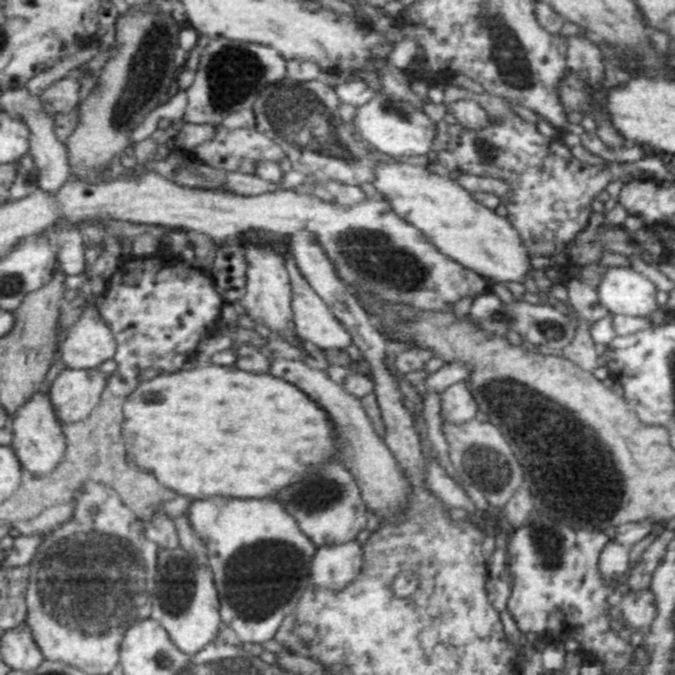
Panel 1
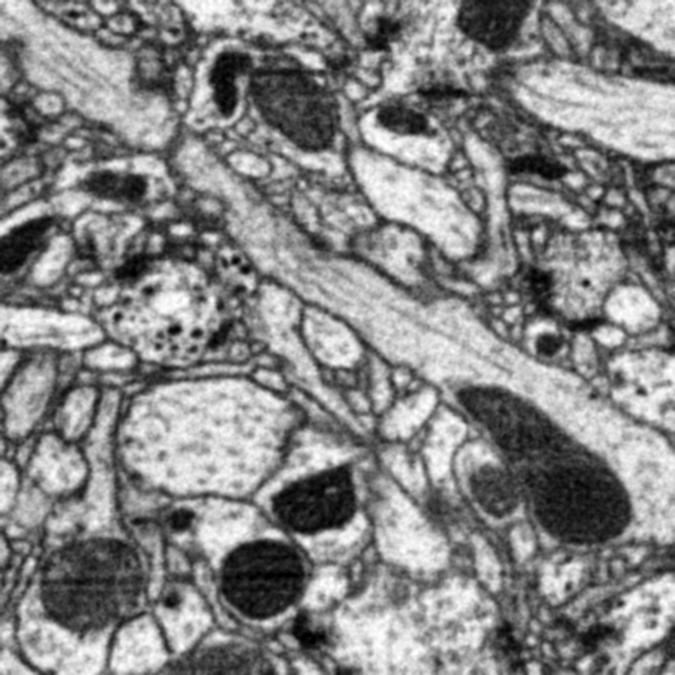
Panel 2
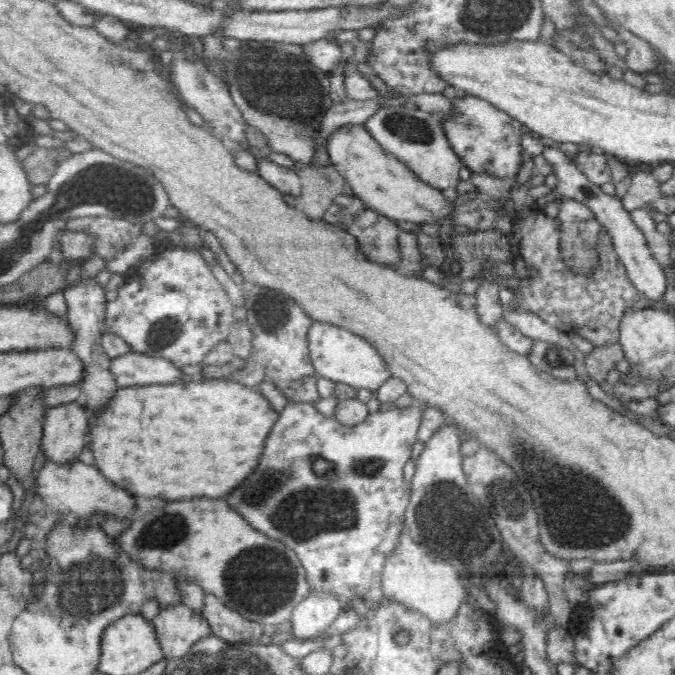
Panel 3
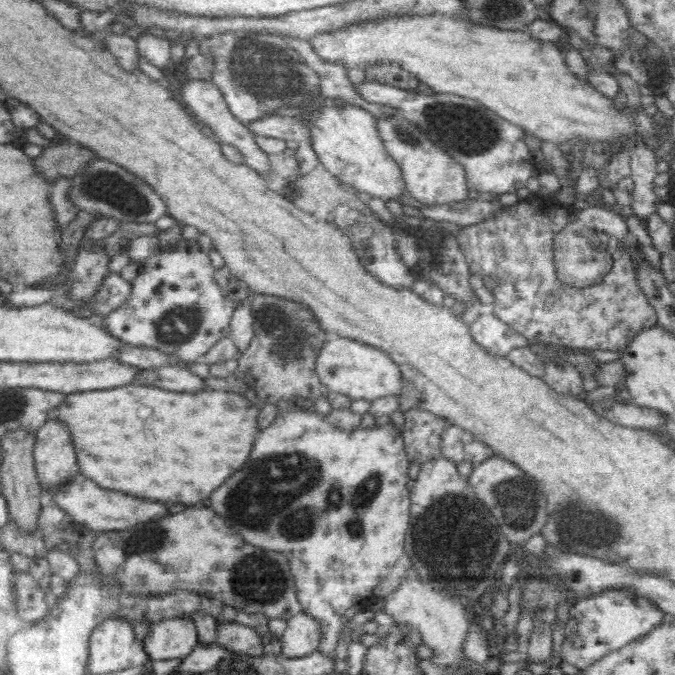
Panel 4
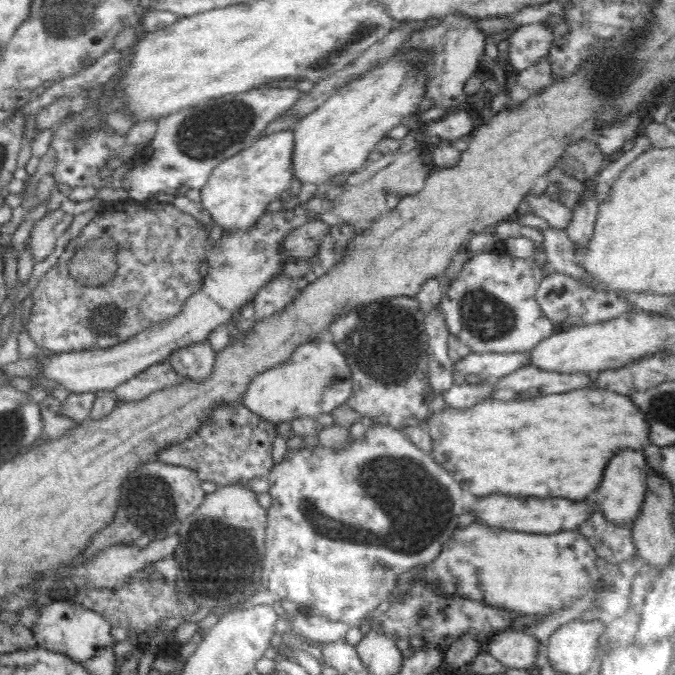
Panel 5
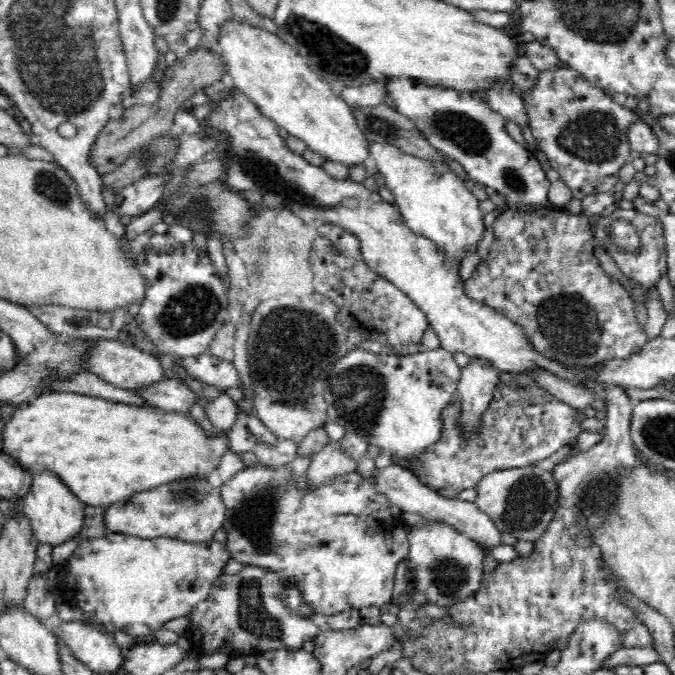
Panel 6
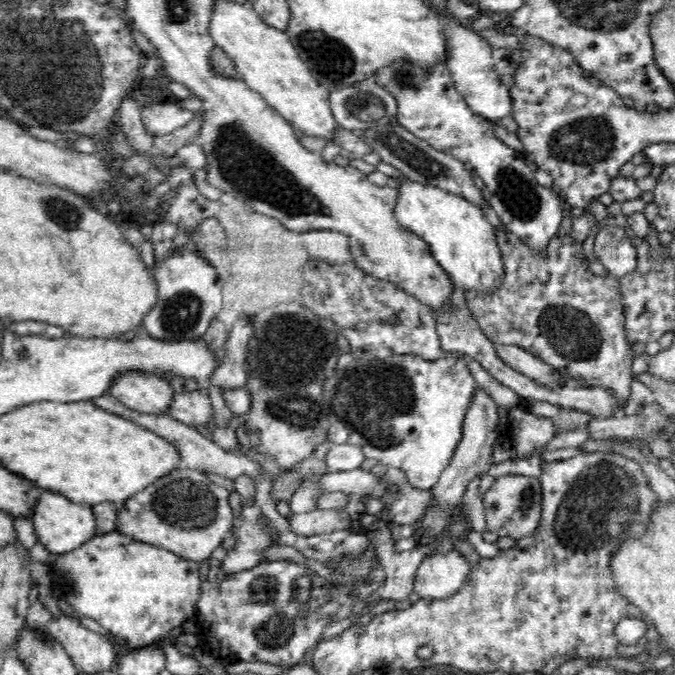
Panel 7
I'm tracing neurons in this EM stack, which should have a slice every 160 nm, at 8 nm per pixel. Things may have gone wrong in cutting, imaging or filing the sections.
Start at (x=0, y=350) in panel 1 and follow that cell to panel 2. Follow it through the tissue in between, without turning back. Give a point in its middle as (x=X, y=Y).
(x=26, y=401)

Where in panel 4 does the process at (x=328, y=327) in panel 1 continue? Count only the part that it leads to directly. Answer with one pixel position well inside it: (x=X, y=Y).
(x=345, y=367)

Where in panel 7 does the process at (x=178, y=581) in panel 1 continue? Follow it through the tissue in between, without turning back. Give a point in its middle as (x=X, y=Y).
(x=143, y=667)

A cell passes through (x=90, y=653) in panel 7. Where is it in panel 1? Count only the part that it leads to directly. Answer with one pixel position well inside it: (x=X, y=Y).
(x=149, y=657)

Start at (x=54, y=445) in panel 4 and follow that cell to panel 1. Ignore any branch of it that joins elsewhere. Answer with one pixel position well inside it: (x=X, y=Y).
(x=76, y=393)

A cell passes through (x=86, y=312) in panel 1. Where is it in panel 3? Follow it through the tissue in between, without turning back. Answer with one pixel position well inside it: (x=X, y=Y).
(x=133, y=370)

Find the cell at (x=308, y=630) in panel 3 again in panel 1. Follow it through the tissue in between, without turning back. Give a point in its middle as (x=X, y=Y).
(x=333, y=567)

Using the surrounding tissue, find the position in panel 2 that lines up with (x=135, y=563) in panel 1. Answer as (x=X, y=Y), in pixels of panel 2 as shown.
(x=135, y=560)

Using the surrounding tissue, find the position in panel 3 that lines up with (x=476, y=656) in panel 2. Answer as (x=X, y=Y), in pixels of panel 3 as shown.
(x=476, y=656)

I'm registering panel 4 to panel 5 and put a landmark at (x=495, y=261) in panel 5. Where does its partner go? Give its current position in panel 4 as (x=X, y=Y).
(x=179, y=261)

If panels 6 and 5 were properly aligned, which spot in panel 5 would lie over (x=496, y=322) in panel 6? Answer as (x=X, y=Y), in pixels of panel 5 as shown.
(x=178, y=322)

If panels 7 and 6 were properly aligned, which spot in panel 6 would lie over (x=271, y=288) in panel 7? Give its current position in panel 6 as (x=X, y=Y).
(x=280, y=292)

